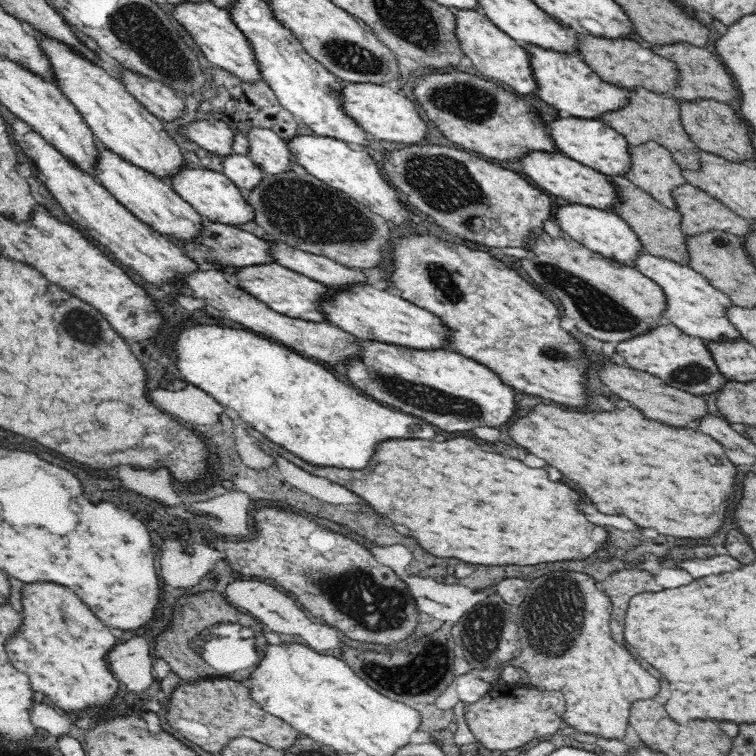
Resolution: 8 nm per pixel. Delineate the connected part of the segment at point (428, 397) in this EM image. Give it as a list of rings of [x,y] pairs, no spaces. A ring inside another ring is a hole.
[[[361,339],[359,357],[344,364],[353,387],[382,405],[418,416],[446,432],[500,426],[516,416],[516,390],[478,361],[452,350],[414,349]]]

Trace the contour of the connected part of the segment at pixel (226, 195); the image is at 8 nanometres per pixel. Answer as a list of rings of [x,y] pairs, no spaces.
[[[182,167],[175,175],[171,176],[170,185],[173,190],[182,197],[202,217],[212,222],[236,225],[246,224],[254,218],[254,209],[247,203],[241,194],[239,187],[224,173],[210,169]]]

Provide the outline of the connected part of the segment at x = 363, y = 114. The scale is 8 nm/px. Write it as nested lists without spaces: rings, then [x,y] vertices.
[[[342,82],[343,87],[339,90],[341,96],[342,108],[358,127],[362,127],[364,133],[371,135],[380,141],[388,141],[404,144],[420,144],[426,134],[428,134],[428,126],[420,117],[417,107],[412,100],[394,92],[389,87],[374,83],[346,83]]]

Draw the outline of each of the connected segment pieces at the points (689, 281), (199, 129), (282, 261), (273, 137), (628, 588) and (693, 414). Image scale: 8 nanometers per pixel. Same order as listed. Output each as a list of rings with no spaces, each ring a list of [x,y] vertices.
[[[640,251],[635,260],[634,268],[659,284],[666,295],[663,317],[675,324],[682,332],[704,339],[706,342],[744,339],[741,338],[738,329],[727,319],[726,309],[734,304],[726,293],[714,288],[707,278],[687,266],[681,266],[666,257],[654,256],[645,251]]]
[[[195,119],[178,128],[182,136],[218,156],[230,156],[234,143],[234,133],[228,123],[209,119]]]
[[[280,240],[269,241],[269,253],[278,265],[328,287],[344,288],[351,284],[362,284],[366,280],[361,269],[348,268],[325,256],[304,252]]]
[[[250,128],[250,143],[247,158],[250,158],[264,172],[273,175],[292,171],[292,152],[286,140],[266,128]]]
[[[626,569],[608,576],[601,582],[599,588],[606,593],[612,603],[610,627],[614,641],[624,646],[625,618],[632,596],[641,592],[661,591],[661,585],[656,584],[654,575],[647,570]]]
[[[604,361],[598,368],[600,380],[608,386],[610,392],[620,396],[622,400],[628,400],[632,406],[636,406],[642,414],[646,414],[652,420],[662,420],[664,424],[680,428],[693,428],[694,424],[704,416],[712,416],[702,397],[690,394],[668,386],[662,379],[650,373],[636,370],[623,361]]]

